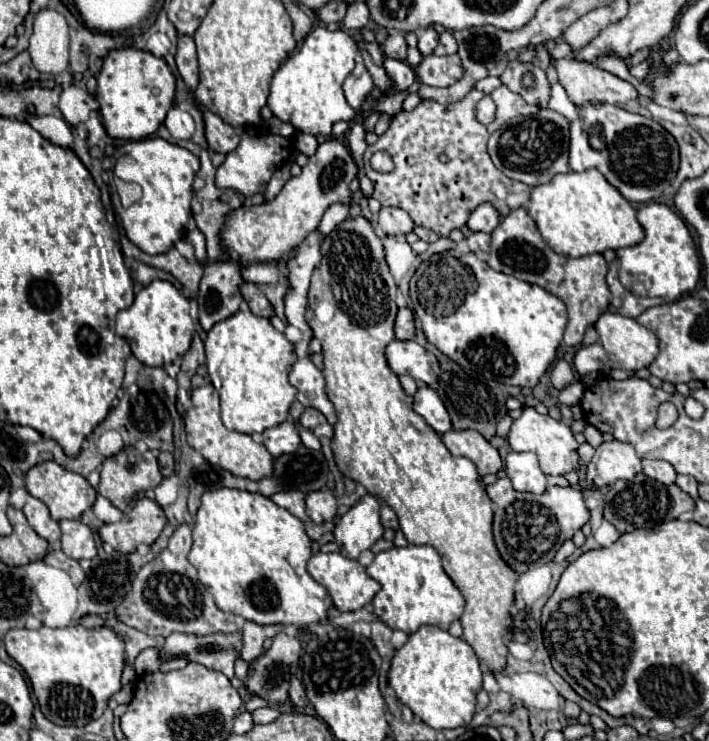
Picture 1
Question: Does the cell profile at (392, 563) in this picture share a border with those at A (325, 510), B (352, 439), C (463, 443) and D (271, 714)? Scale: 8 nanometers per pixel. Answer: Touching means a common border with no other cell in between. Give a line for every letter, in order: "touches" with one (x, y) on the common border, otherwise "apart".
A: apart
B: touches (445, 572)
C: apart
D: apart

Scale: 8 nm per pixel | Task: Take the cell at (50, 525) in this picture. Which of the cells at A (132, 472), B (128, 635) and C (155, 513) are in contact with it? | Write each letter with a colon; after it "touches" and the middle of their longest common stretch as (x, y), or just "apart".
A: apart
B: apart
C: apart

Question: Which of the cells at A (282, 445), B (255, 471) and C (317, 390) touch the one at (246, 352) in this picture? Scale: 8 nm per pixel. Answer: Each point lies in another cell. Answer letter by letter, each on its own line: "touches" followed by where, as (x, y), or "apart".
A: touches (274, 425)
B: touches (221, 417)
C: touches (289, 381)

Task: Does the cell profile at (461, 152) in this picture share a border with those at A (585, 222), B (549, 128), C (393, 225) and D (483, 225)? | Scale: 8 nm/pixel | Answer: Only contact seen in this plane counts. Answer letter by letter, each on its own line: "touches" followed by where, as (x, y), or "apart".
A: touches (529, 197)
B: touches (490, 156)
C: touches (403, 210)
D: touches (477, 207)

